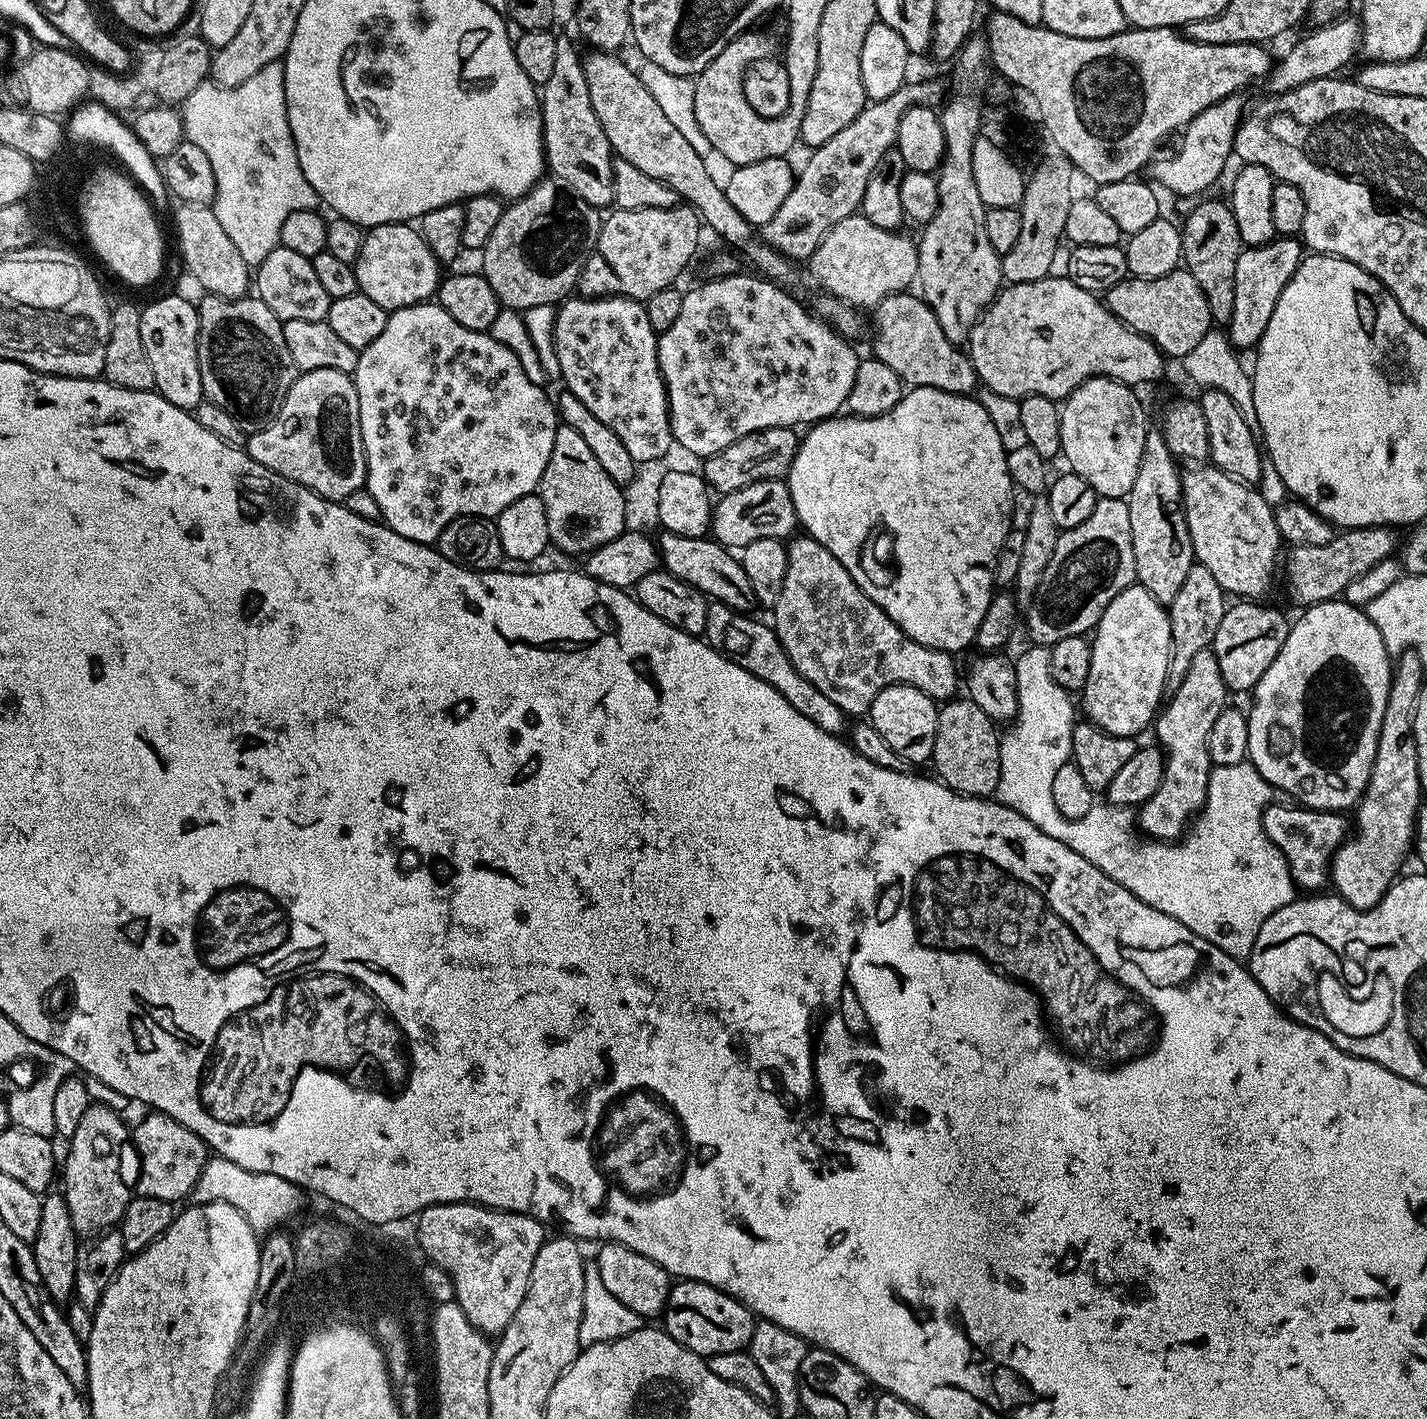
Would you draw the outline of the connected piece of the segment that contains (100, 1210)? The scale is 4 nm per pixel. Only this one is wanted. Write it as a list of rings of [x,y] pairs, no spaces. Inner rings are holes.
[[[94,1102],[86,1110],[86,1114],[82,1114],[81,1120],[78,1122],[78,1130],[74,1130],[74,1134],[67,1141],[68,1153],[62,1156],[62,1180],[64,1176],[64,1188],[62,1187],[62,1195],[66,1206],[70,1206],[70,1222],[74,1226],[77,1237],[95,1238],[101,1232],[107,1232],[115,1229],[119,1225],[122,1214],[126,1210],[126,1206],[132,1201],[134,1195],[133,1189],[124,1181],[124,1176],[120,1173],[120,1151],[123,1150],[124,1144],[129,1143],[130,1128],[124,1125],[124,1120],[112,1108],[100,1102]]]

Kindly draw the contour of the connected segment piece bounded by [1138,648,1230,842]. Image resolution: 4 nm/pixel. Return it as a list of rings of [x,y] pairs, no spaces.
[[[1211,648],[1201,650],[1195,658],[1190,658],[1190,670],[1186,670],[1186,678],[1182,678],[1182,686],[1178,686],[1175,694],[1167,697],[1166,703],[1159,709],[1154,721],[1156,736],[1160,739],[1158,744],[1164,754],[1164,773],[1156,793],[1138,809],[1138,828],[1143,835],[1145,832],[1145,837],[1165,842],[1175,841],[1183,837],[1186,829],[1193,823],[1194,817],[1203,808],[1206,802],[1208,779],[1214,767],[1208,753],[1208,735],[1214,727],[1218,714],[1222,714],[1226,706],[1227,700],[1224,699],[1229,699],[1229,696],[1228,687],[1222,682],[1222,670],[1218,670],[1218,658],[1214,658]]]

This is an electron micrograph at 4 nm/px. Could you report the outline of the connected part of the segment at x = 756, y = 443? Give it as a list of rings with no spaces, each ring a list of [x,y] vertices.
[[[774,426],[766,430],[758,430],[754,434],[746,434],[746,438],[738,438],[738,442],[730,442],[726,450],[718,450],[718,454],[703,457],[704,481],[708,483],[713,493],[723,494],[742,490],[742,486],[750,486],[754,482],[784,480],[794,462],[794,454],[798,454],[800,442],[801,437],[797,429],[786,426]]]

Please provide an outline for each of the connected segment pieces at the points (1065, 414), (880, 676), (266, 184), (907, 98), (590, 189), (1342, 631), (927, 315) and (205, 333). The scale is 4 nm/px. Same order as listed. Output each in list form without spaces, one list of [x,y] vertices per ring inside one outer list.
[[[1095,376],[1082,382],[1060,404],[1060,451],[1063,459],[1068,459],[1067,467],[1071,471],[1090,482],[1100,498],[1125,499],[1134,486],[1134,478],[1138,478],[1138,466],[1142,462],[1142,450],[1146,446],[1150,425],[1143,402],[1132,392],[1135,391],[1127,384],[1105,376]]]
[[[797,535],[789,539],[787,545],[786,582],[782,582],[782,594],[778,594],[774,627],[790,662],[794,662],[794,670],[798,670],[798,674],[802,674],[814,690],[822,690],[822,694],[826,694],[826,698],[830,698],[830,702],[842,709],[848,718],[863,717],[872,709],[879,692],[895,684],[914,686],[937,702],[947,702],[957,695],[956,664],[949,653],[911,640],[859,588],[854,578],[850,578],[846,566],[842,566],[842,562],[838,562],[838,558],[834,558],[834,554],[830,554],[830,550],[826,550],[826,546],[822,546],[813,536]]]
[[[277,62],[270,66],[262,66],[262,70],[258,70],[258,74],[254,74],[254,78],[249,78],[246,82],[242,82],[242,86],[234,86],[233,88],[221,88],[215,82],[205,82],[198,86],[198,90],[194,90],[194,94],[190,94],[190,98],[186,98],[183,104],[179,105],[178,111],[184,120],[184,135],[187,143],[198,146],[198,150],[206,150],[206,158],[210,158],[210,166],[214,166],[214,178],[216,186],[216,194],[212,203],[212,209],[218,222],[222,225],[222,230],[229,235],[234,246],[238,247],[238,252],[242,255],[243,261],[250,268],[255,268],[266,260],[266,257],[272,250],[279,247],[281,238],[282,222],[294,214],[297,210],[317,209],[320,199],[317,192],[310,182],[306,182],[306,176],[302,173],[302,168],[298,166],[297,148],[292,141],[290,134],[290,126],[286,118],[286,90],[284,89],[284,65]]]
[[[920,80],[917,84],[912,83],[905,82],[898,90],[894,90],[894,94],[890,94],[890,98],[865,103],[858,118],[854,118],[854,122],[850,122],[850,126],[838,130],[838,134],[834,134],[834,138],[830,138],[828,141],[822,142],[822,146],[812,149],[810,162],[795,173],[790,194],[786,194],[786,202],[782,202],[782,206],[778,206],[778,211],[774,213],[774,218],[770,218],[770,222],[759,225],[759,235],[773,252],[787,256],[793,262],[807,262],[811,260],[814,250],[830,229],[838,226],[838,222],[842,222],[842,218],[850,218],[859,213],[862,194],[866,192],[866,182],[870,180],[874,166],[878,166],[878,161],[887,148],[896,146],[898,122],[902,122],[902,114],[906,114],[906,110],[910,110],[914,106],[936,108],[945,103],[946,91],[944,92],[942,81]]]
[[[563,34],[557,35],[558,58],[554,58],[554,70],[542,86],[540,117],[544,123],[544,158],[551,175],[568,184],[590,206],[604,210],[614,201],[612,185],[612,162],[614,153],[590,106],[590,90],[586,90],[586,74],[581,53],[576,53],[572,40]]]
[[[1356,606],[1345,607],[1345,612],[1324,612],[1328,610],[1304,610],[1288,629],[1286,642],[1282,642],[1282,650],[1278,650],[1278,658],[1270,662],[1270,670],[1262,674],[1254,691],[1251,693],[1252,709],[1247,709],[1248,717],[1248,760],[1262,774],[1262,778],[1273,789],[1285,792],[1297,805],[1316,808],[1320,812],[1338,812],[1355,809],[1364,797],[1366,786],[1370,782],[1370,774],[1374,766],[1374,758],[1378,750],[1378,738],[1382,730],[1382,714],[1386,714],[1386,698],[1392,685],[1393,657],[1388,655],[1386,642],[1382,642],[1382,634],[1378,634],[1378,626],[1370,622],[1367,611]]]
[[[908,290],[896,292],[871,309],[871,355],[886,362],[886,366],[890,366],[890,370],[894,370],[894,374],[898,374],[905,385],[912,388],[933,388],[959,396],[975,393],[978,381],[967,351],[952,344],[950,338],[942,334],[942,326],[938,326],[938,318],[931,304],[912,294]]]
[[[211,294],[203,298],[198,304],[198,362],[204,399],[222,406],[245,430],[257,432],[267,428],[278,410],[282,410],[282,402],[298,375],[286,346],[284,325],[266,302],[251,295],[241,296],[239,300]]]

